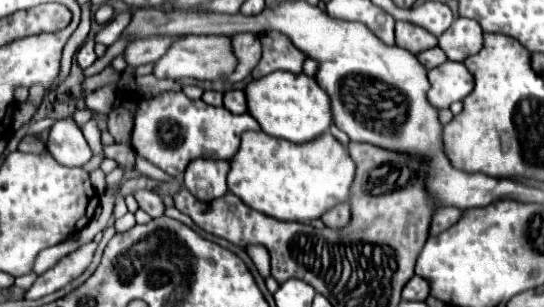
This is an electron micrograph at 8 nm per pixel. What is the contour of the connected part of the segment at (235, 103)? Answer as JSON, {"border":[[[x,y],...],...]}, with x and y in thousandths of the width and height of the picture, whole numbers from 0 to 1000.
{"border":[[[419,293],[412,306],[412,352],[419,352],[426,371],[449,371],[452,365],[452,306],[445,293]]]}

